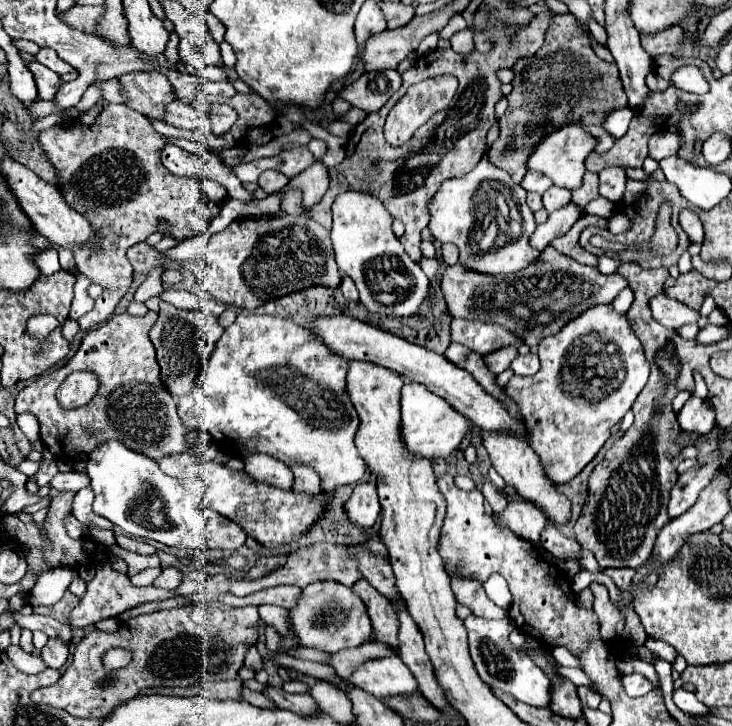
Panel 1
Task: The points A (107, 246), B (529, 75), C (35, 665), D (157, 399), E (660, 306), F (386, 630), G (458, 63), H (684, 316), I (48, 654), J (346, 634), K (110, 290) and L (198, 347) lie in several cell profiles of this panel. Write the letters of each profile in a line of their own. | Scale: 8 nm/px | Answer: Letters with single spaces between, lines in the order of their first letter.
A K
B
C
D
E H
F
G
I
J
L

